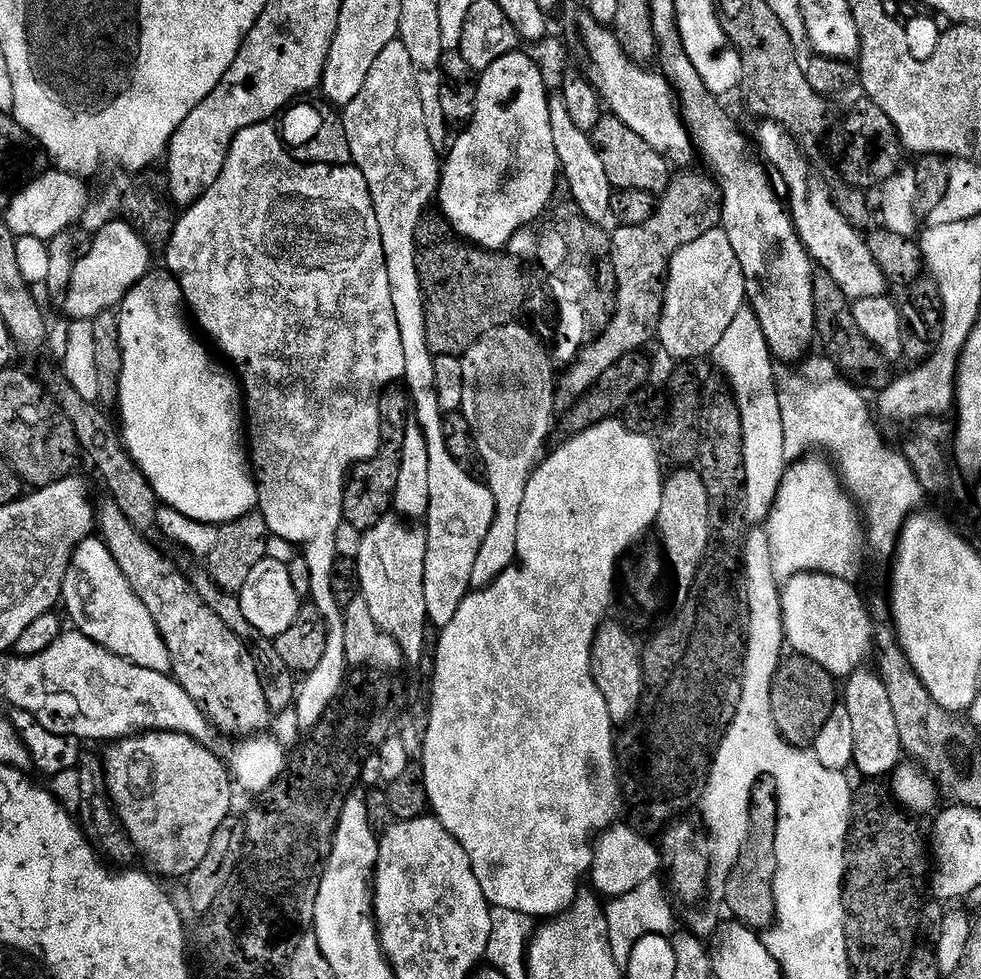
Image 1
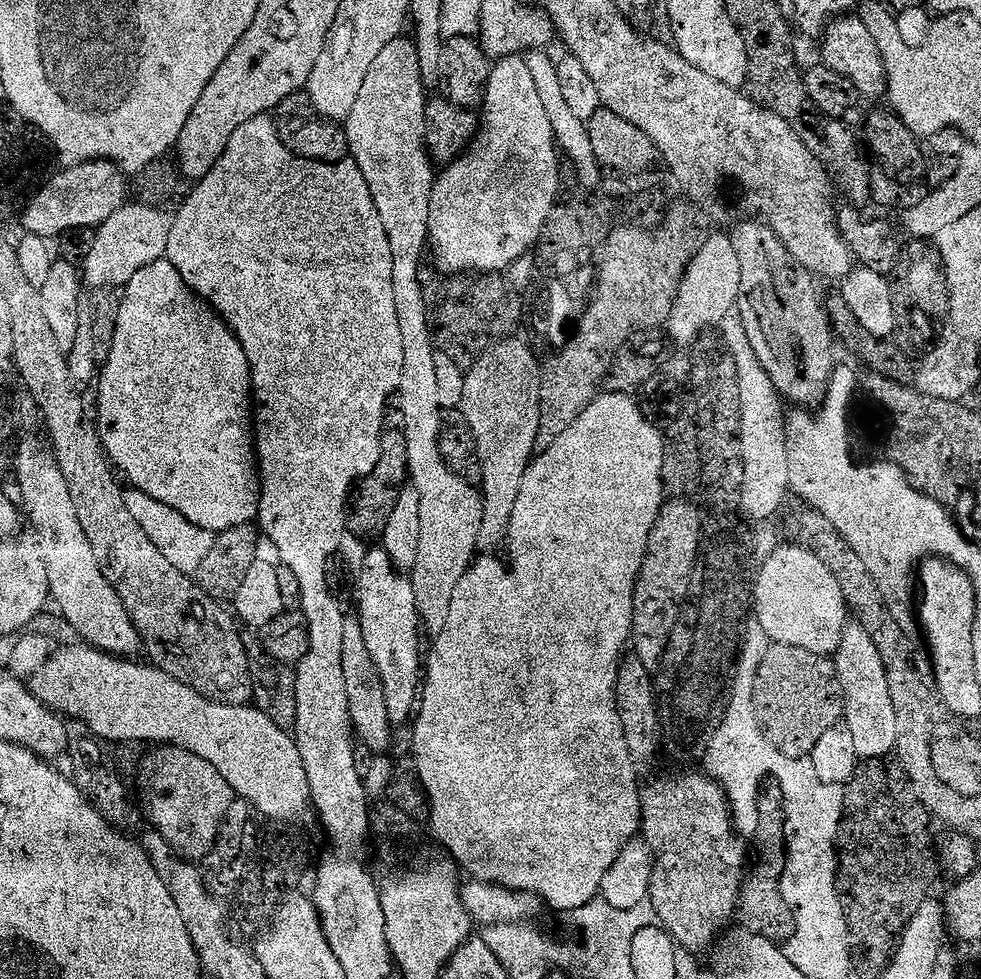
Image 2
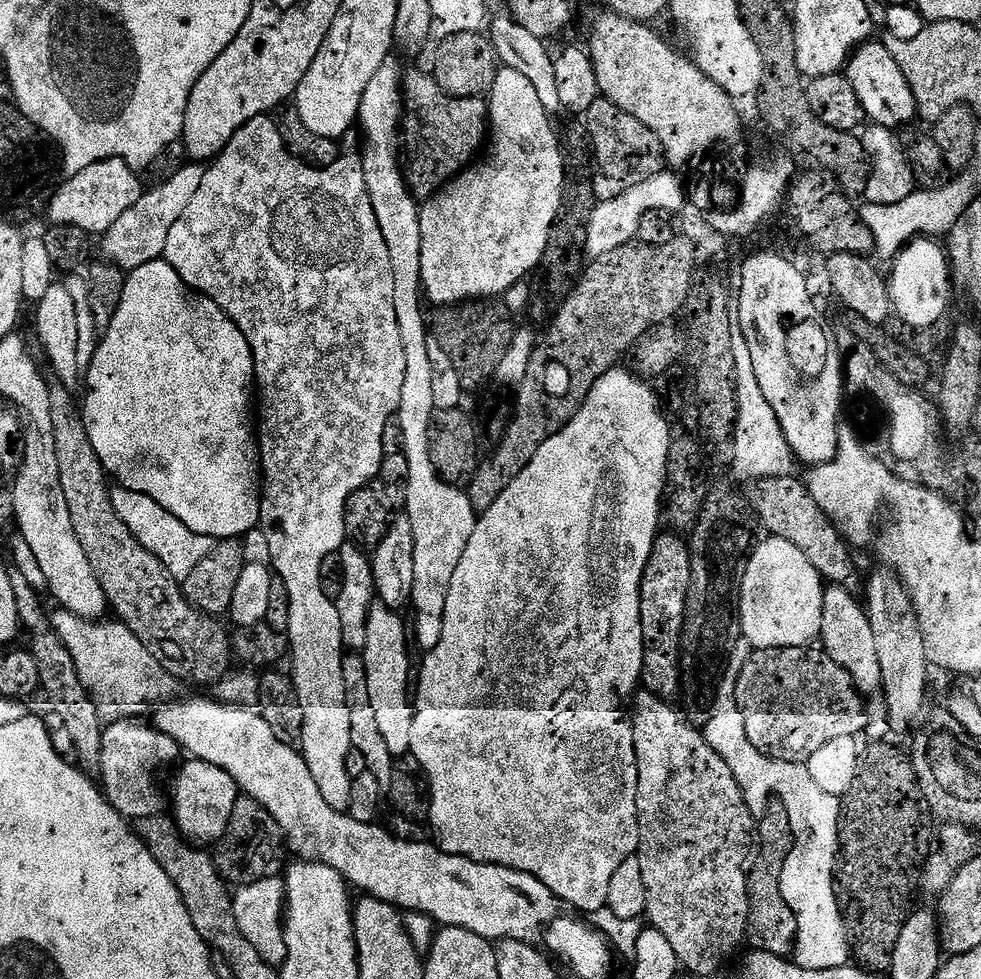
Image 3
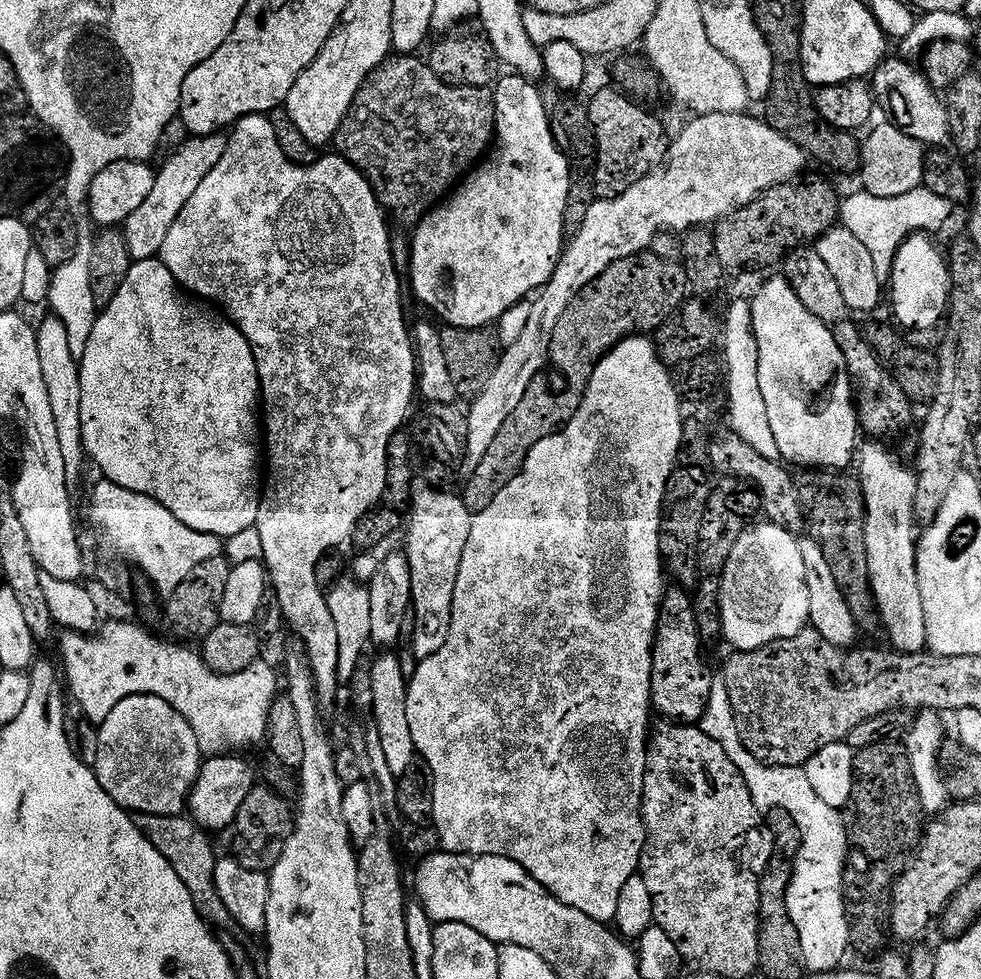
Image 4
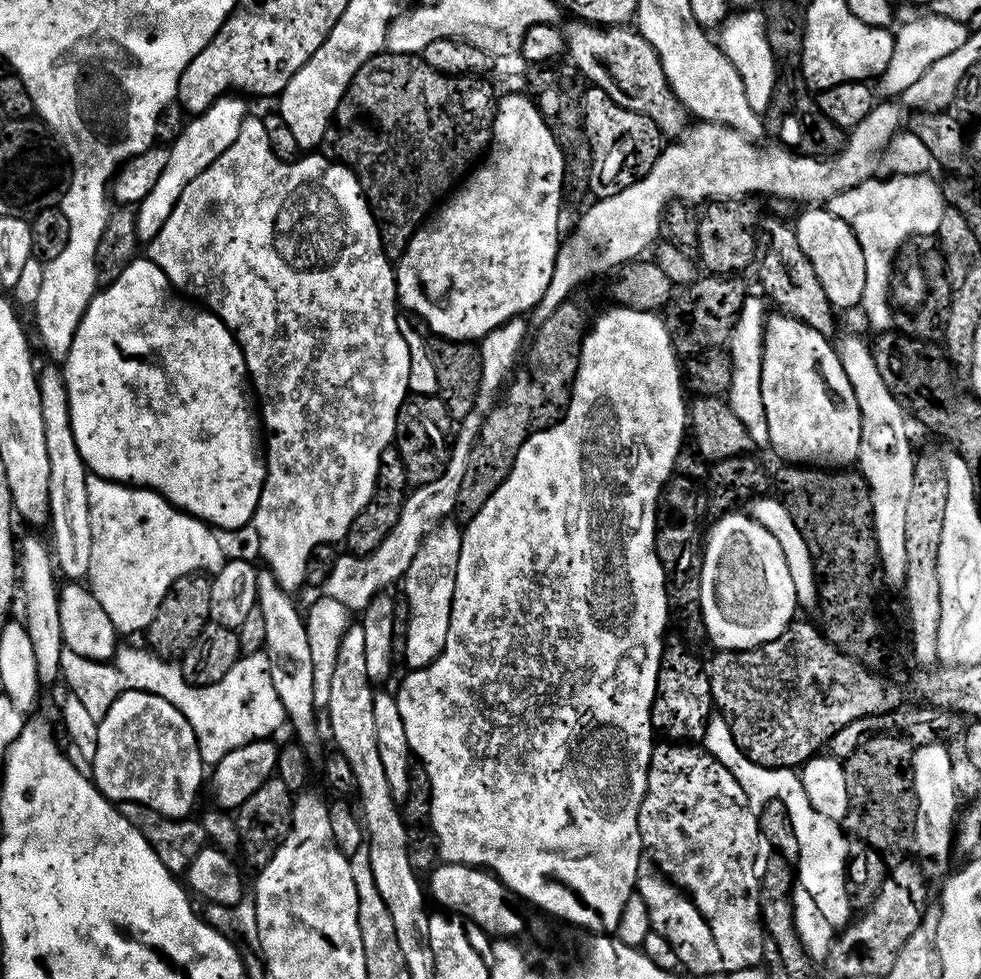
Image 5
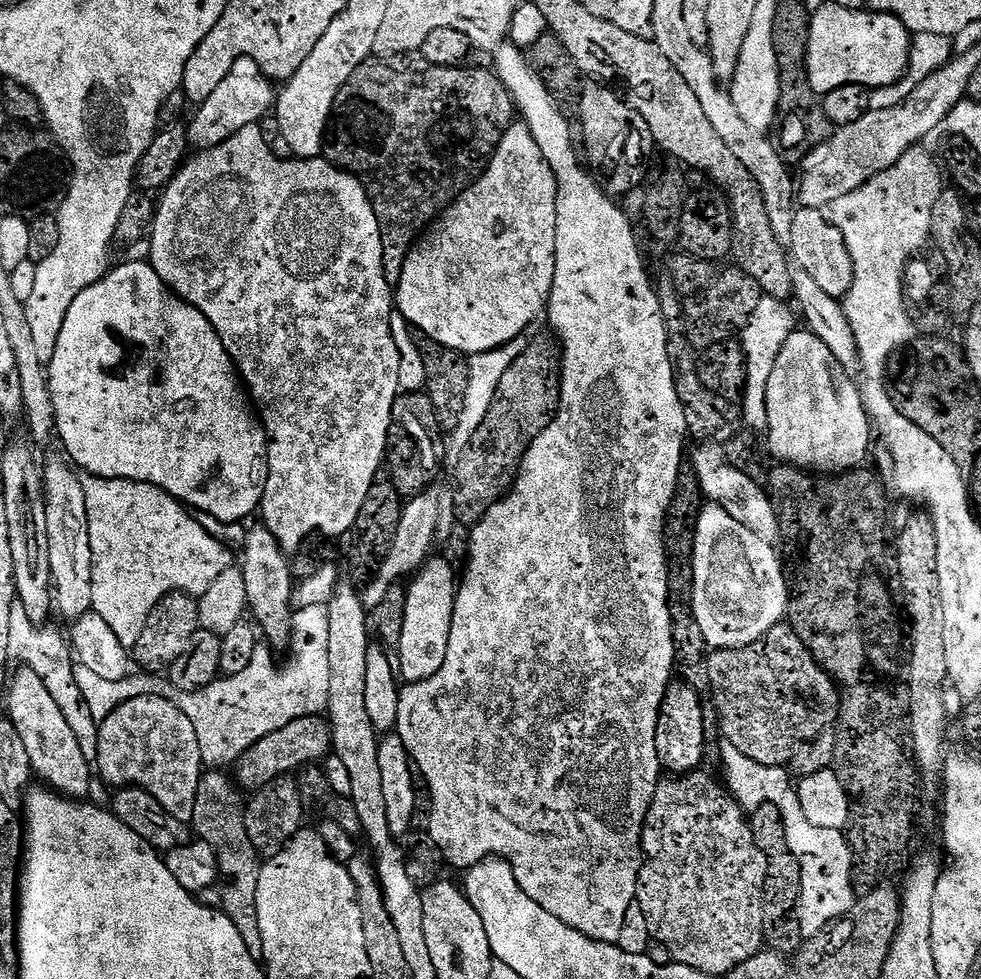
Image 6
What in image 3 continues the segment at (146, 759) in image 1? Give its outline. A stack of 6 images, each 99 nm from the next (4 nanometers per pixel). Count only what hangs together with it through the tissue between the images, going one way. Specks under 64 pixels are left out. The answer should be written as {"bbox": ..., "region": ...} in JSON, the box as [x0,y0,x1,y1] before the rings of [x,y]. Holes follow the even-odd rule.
{"bbox":[170,759,242,846],"region":[[[189,759],[188,764],[180,768],[176,776],[176,785],[172,788],[172,800],[170,796],[170,815],[180,827],[180,833],[200,846],[215,845],[226,834],[226,826],[230,822],[230,814],[234,814],[234,802],[242,795],[237,788],[234,778],[226,774],[226,770],[218,770],[218,766],[210,766],[210,762]]]}

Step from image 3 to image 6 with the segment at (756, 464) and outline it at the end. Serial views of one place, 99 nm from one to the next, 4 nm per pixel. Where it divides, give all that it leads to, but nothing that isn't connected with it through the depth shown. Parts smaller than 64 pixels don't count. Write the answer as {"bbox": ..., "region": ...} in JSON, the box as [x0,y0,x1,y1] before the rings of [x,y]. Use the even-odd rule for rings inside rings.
{"bbox":[742,296,794,434],"region":[[[764,296],[758,302],[758,310],[750,318],[742,333],[744,353],[748,359],[748,386],[744,391],[742,401],[742,420],[751,431],[760,434],[767,429],[768,415],[766,414],[766,390],[770,382],[770,374],[774,370],[774,362],[786,342],[786,338],[794,331],[792,312],[785,301],[776,300],[772,296]]]}

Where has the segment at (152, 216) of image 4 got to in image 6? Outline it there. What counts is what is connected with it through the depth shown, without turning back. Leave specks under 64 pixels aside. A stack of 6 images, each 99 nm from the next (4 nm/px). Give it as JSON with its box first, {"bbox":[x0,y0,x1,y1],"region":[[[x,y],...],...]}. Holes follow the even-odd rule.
{"bbox":[187,56,278,150],"region":[[[248,56],[238,58],[230,74],[222,78],[218,90],[214,90],[214,94],[210,94],[210,98],[206,98],[206,102],[195,109],[196,117],[193,118],[192,124],[187,125],[189,141],[200,150],[213,148],[238,134],[238,130],[251,124],[259,125],[260,121],[273,111],[278,99],[277,89],[272,88],[275,88],[273,81],[265,76],[258,62]]]}

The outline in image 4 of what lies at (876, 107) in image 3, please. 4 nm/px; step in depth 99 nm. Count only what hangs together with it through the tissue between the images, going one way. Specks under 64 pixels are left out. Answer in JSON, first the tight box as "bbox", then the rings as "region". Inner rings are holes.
{"bbox":[870,59,949,146],"region":[[[885,59],[877,65],[870,76],[870,91],[875,103],[885,112],[890,123],[916,140],[920,146],[944,146],[949,143],[948,134],[948,106],[943,99],[940,100],[937,91],[928,83],[919,71],[916,72],[908,64],[900,60]]]}

